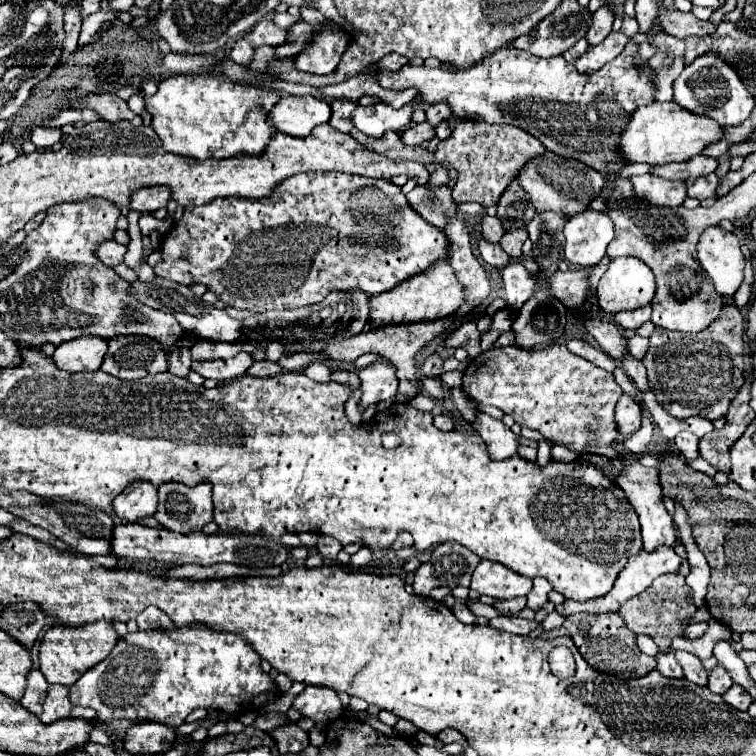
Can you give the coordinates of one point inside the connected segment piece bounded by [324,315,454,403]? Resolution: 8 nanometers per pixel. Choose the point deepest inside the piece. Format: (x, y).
(399, 345)

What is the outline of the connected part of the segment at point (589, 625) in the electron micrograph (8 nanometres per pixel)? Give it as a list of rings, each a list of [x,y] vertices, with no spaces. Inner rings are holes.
[[[608,613],[608,615],[580,615],[580,623],[568,627],[562,625],[558,629],[550,633],[542,633],[542,637],[558,637],[558,635],[570,635],[578,647],[578,651],[582,653],[582,657],[586,659],[586,663],[590,667],[594,667],[596,671],[608,673],[608,675],[628,675],[628,677],[642,677],[646,673],[650,673],[656,667],[656,657],[644,655],[638,645],[636,645],[636,633],[628,631],[628,627],[624,627],[624,621],[620,619],[618,613]]]

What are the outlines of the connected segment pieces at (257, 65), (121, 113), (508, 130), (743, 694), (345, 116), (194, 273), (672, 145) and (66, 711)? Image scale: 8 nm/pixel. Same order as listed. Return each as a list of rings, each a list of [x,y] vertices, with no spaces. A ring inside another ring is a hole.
[[[272,45],[256,47],[256,55],[254,55],[254,61],[252,61],[250,69],[254,69],[256,73],[266,73],[266,63],[268,63],[268,59],[270,59],[270,51],[274,51]]]
[[[110,93],[108,95],[90,95],[84,101],[74,101],[72,103],[72,109],[84,109],[84,107],[94,109],[100,115],[100,119],[110,121],[110,123],[128,119],[134,125],[142,125],[142,119],[136,113],[130,111],[126,101],[122,101],[120,97],[110,95]]]
[[[458,119],[452,135],[438,143],[436,151],[430,151],[422,145],[404,145],[398,133],[386,131],[384,137],[368,137],[360,131],[352,131],[352,137],[362,143],[366,149],[376,151],[378,155],[390,159],[390,161],[416,161],[422,165],[442,165],[450,163],[458,177],[454,183],[452,197],[460,203],[482,203],[484,207],[494,207],[500,199],[500,195],[506,191],[506,187],[520,175],[526,163],[532,159],[544,155],[546,147],[530,133],[524,133],[524,129],[516,129],[512,125],[492,125],[486,121],[472,121],[472,119]]]
[[[732,685],[724,695],[724,701],[728,703],[728,705],[732,705],[732,707],[736,707],[736,709],[740,709],[740,711],[746,711],[748,709],[748,705],[752,703],[752,697],[748,695],[748,691],[744,691],[744,687],[740,687],[740,685]]]
[[[334,99],[330,103],[332,107],[332,117],[330,117],[330,125],[342,133],[350,133],[354,129],[352,123],[352,111],[356,109],[358,103],[348,101],[348,99]]]
[[[304,173],[302,179],[286,179],[276,191],[272,191],[270,199],[214,199],[212,203],[200,205],[200,207],[188,207],[184,211],[184,217],[174,229],[162,239],[162,263],[154,267],[154,273],[158,277],[182,283],[182,285],[192,285],[192,283],[204,283],[210,291],[214,291],[224,305],[244,309],[244,311],[270,311],[270,309],[296,309],[296,307],[306,307],[320,303],[330,291],[352,291],[360,289],[364,295],[374,297],[380,295],[398,283],[404,283],[412,279],[414,275],[424,273],[430,269],[434,263],[448,259],[448,247],[450,241],[446,233],[428,221],[424,221],[406,201],[406,195],[398,185],[386,179],[370,179],[370,177],[360,177],[360,175],[350,175],[350,173]]]
[[[676,101],[666,103],[650,103],[638,107],[632,113],[632,123],[628,123],[628,131],[624,131],[624,139],[620,141],[620,153],[630,163],[650,163],[650,165],[666,165],[674,161],[688,161],[700,155],[708,145],[720,141],[724,137],[724,127],[710,119],[708,115],[698,115],[688,109],[682,109]]]
[[[50,685],[48,687],[48,695],[44,701],[44,713],[40,715],[40,719],[44,723],[52,723],[54,719],[88,719],[92,721],[96,717],[96,711],[88,709],[88,707],[76,707],[70,703],[70,691],[68,687],[60,687],[60,685]]]

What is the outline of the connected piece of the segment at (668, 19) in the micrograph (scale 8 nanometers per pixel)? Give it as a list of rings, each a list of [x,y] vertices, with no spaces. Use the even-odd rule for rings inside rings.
[[[664,7],[659,10],[659,22],[662,23],[662,29],[672,35],[672,37],[690,37],[690,35],[710,35],[712,31],[716,31],[716,23],[712,23],[710,19],[708,21],[702,21],[702,19],[696,19],[692,13],[682,13],[674,7]]]

